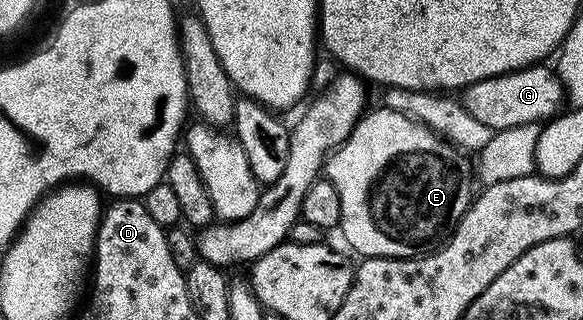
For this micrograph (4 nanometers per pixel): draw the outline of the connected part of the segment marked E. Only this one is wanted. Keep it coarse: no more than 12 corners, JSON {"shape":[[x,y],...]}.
{"shape":[[368,110],[326,178],[359,257],[416,259],[471,208],[473,163]]}

